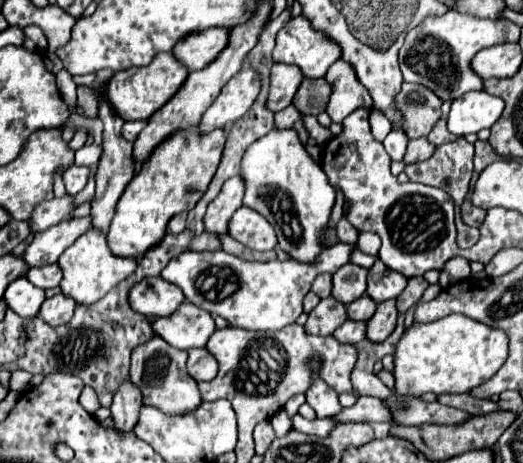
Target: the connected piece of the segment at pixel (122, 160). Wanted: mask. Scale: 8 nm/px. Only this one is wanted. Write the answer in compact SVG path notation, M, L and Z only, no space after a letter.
M99 106L99 118L105 126L103 130L103 156L99 160L99 168L95 174L97 180L97 190L95 190L95 198L91 204L91 218L93 218L93 226L101 228L103 232L107 232L109 222L115 214L115 206L117 200L121 198L125 186L129 184L129 180L135 174L135 158L133 158L133 142L127 142L125 138L121 138L121 118L113 114L113 110L107 110L107 106Z

